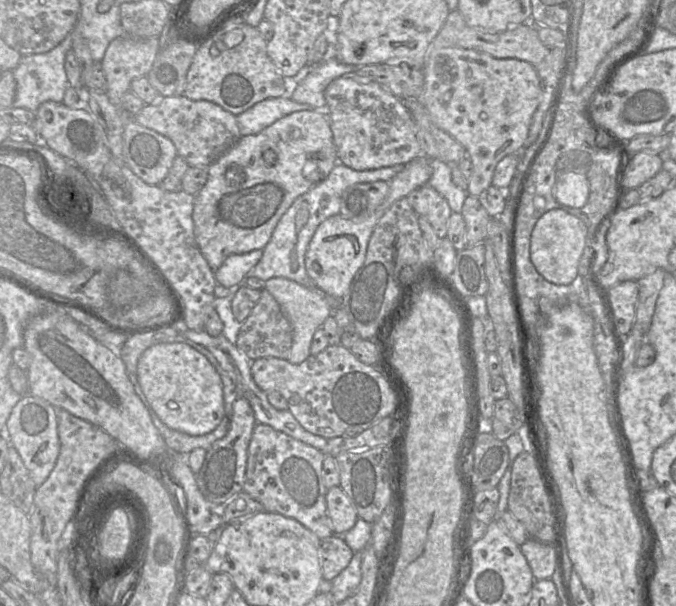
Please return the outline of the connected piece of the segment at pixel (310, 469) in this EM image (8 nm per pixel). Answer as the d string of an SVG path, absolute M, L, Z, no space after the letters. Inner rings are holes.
M256 423L248 447L243 492L260 502L264 511L295 519L323 541L334 535L322 476L324 458L318 449L267 424Z

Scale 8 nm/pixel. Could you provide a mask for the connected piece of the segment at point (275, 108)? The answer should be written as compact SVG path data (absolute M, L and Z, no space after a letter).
M289 97L264 99L236 116L241 136L254 135L278 119L301 110L315 110L311 105L299 103Z

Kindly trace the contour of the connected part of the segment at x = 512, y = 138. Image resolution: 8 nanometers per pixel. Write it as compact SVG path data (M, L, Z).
M431 47L424 66L424 91L421 102L428 110L434 124L455 138L466 150L473 171L467 183L467 193L478 196L492 186L498 162L507 155L520 152L528 137L530 122L542 99L542 89L537 69L519 59L495 58L485 52L460 47Z

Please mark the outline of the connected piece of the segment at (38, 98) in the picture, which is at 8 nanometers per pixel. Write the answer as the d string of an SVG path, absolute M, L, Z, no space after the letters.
M71 33L52 50L40 53L22 55L18 66L13 70L16 80L16 94L13 107L25 108L36 112L39 106L46 101L62 103L64 94L69 87L64 62L66 54L72 49L73 38Z

